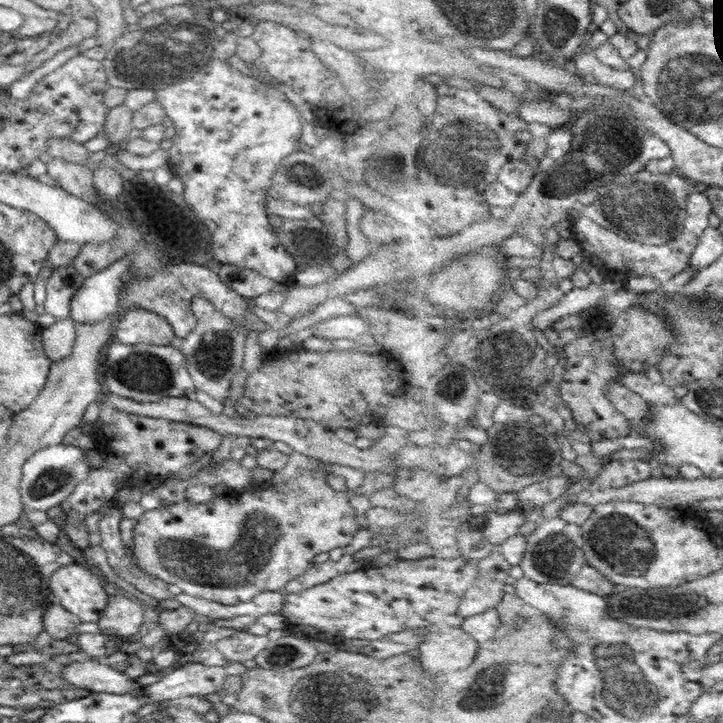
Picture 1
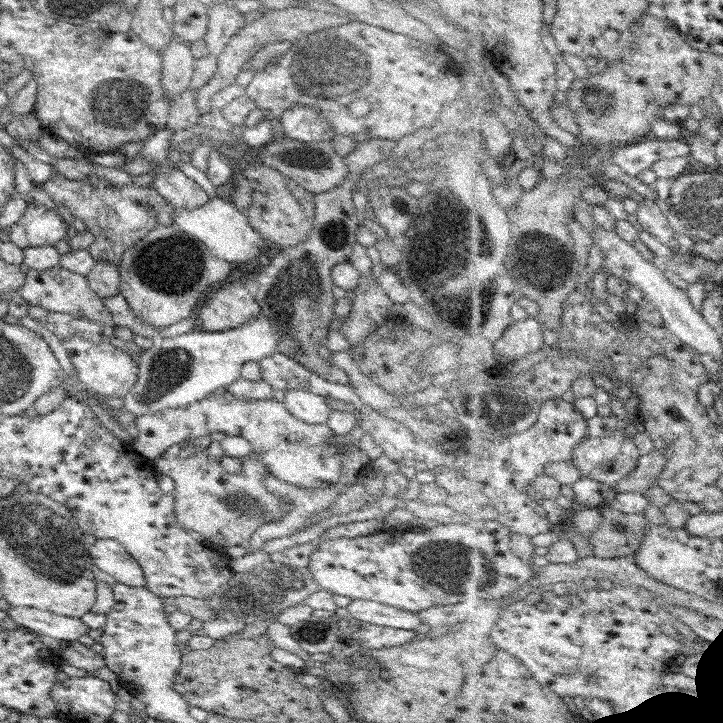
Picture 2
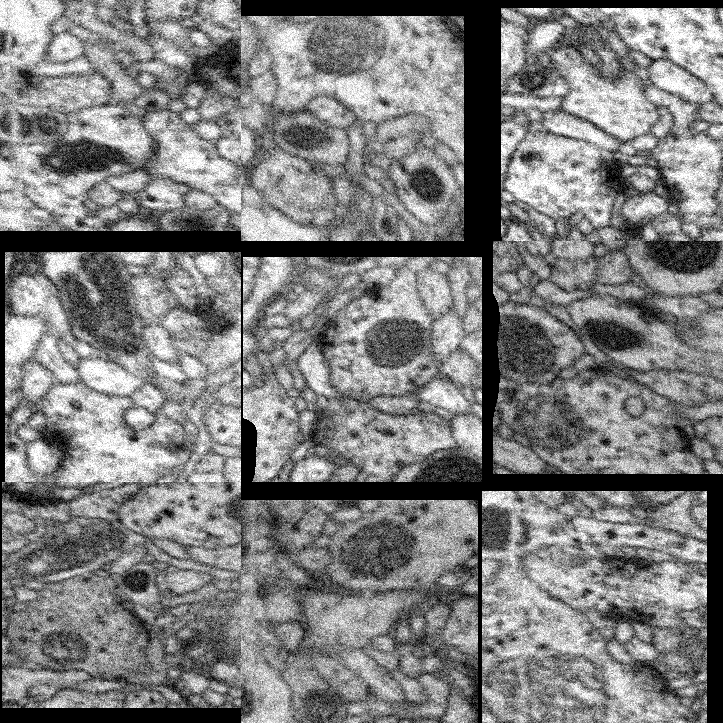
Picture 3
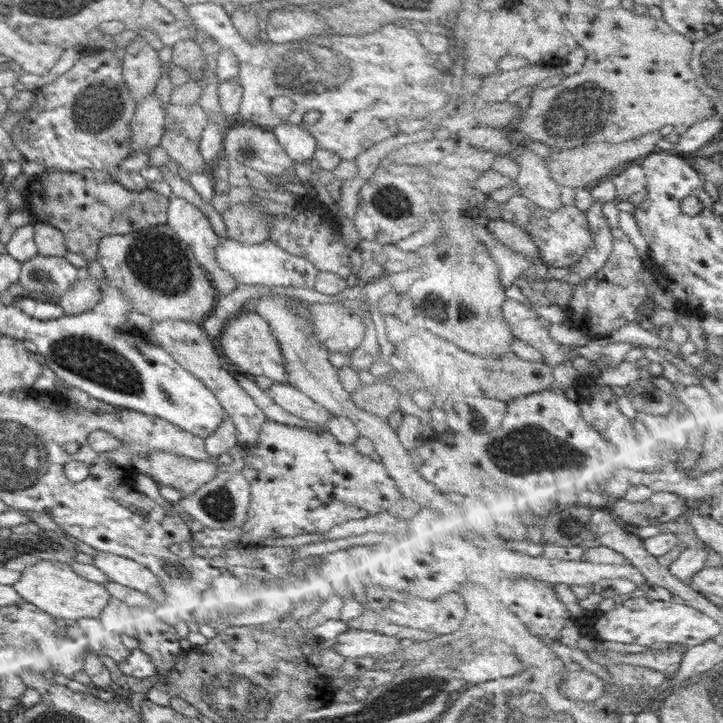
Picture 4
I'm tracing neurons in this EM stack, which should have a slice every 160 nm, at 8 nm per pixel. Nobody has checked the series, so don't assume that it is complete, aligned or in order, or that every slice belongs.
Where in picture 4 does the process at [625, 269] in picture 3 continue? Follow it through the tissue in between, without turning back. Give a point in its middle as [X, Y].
[83, 295]

